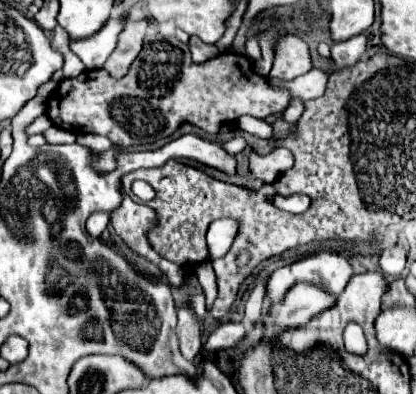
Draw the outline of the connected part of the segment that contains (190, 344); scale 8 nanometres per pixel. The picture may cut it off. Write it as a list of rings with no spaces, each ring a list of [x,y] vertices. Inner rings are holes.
[[[189,308],[179,310],[177,336],[181,342],[181,354],[187,360],[193,360],[201,350],[201,328],[199,328],[197,316]]]

